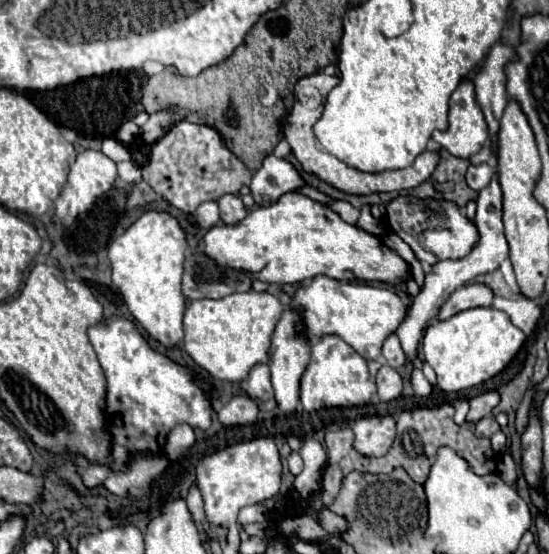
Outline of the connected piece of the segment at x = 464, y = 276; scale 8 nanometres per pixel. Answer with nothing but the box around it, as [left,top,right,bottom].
[395,177,509,377]

